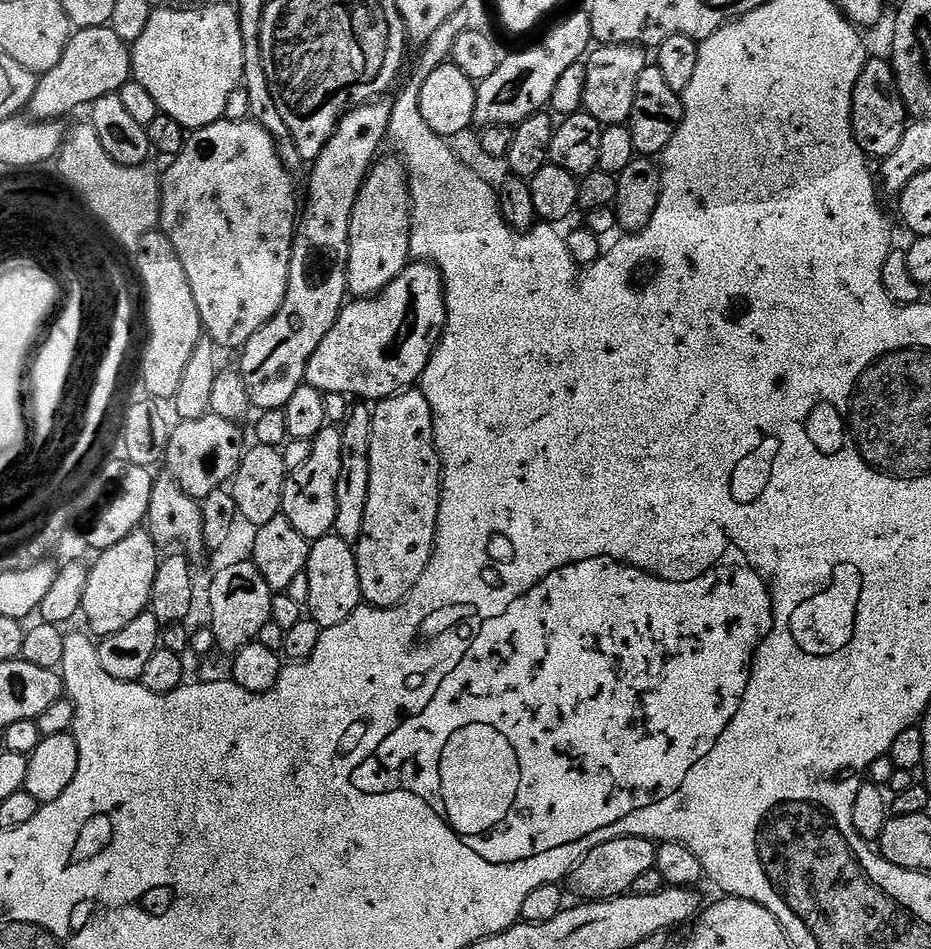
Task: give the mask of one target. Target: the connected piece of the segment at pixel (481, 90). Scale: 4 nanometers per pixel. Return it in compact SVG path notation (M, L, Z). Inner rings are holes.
M580 10L566 17L557 28L550 29L540 48L528 48L513 56L505 55L498 70L494 70L490 78L479 81L475 123L480 126L515 126L535 112L545 111L551 105L558 78L562 78L570 66L581 63L589 55L593 44L590 18L587 11Z

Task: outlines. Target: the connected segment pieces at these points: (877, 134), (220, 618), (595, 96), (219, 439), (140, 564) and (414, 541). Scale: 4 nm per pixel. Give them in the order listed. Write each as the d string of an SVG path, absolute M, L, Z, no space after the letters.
M869 59L852 95L852 133L858 146L869 158L883 158L894 154L894 150L898 150L902 142L902 134L906 134L909 123L910 113L898 90L898 78L891 63L887 59Z
M251 560L238 562L227 570L213 575L212 585L208 588L208 608L212 611L210 629L213 632L215 647L221 652L235 654L247 644L253 643L259 637L262 626L272 619L272 597L274 593L262 578L258 566Z
M606 44L597 47L586 60L586 94L583 111L598 118L602 126L627 125L634 110L634 93L638 87L638 78L641 77L642 70L646 70L649 66L649 53L641 45Z
M206 415L193 420L180 420L171 429L166 449L167 471L198 502L210 494L221 491L236 475L240 459L244 457L246 443L240 433L241 425L234 420Z
M137 530L130 533L126 538L122 538L122 542L118 542L118 546L110 546L104 552L99 553L95 558L96 561L91 561L88 577L86 578L86 594L82 594L82 606L80 607L82 613L82 620L85 620L88 625L86 625L87 631L91 633L93 637L103 638L109 636L110 634L118 634L118 630L122 630L122 626L126 626L126 622L134 622L134 618L138 618L138 614L149 611L149 604L151 602L151 590L154 586L154 578L156 574L156 569L158 565L158 545L152 540L152 535L150 535L147 530Z
M419 387L388 396L372 408L370 434L370 498L366 498L366 522L356 541L360 595L373 608L395 608L418 586L436 547L436 523L440 509L442 469L434 438L430 402Z

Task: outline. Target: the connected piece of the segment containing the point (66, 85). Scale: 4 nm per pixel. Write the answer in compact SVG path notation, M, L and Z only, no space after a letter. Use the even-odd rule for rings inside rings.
M111 26L81 28L68 37L68 45L62 58L58 58L58 66L37 79L36 89L28 102L26 112L33 120L60 122L65 119L63 116L96 104L98 98L117 95L120 87L131 79L133 74L130 45L122 42L122 38L114 34Z

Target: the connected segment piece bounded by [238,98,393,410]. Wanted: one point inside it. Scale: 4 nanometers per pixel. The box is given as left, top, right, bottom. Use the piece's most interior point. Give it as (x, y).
(273, 364)

